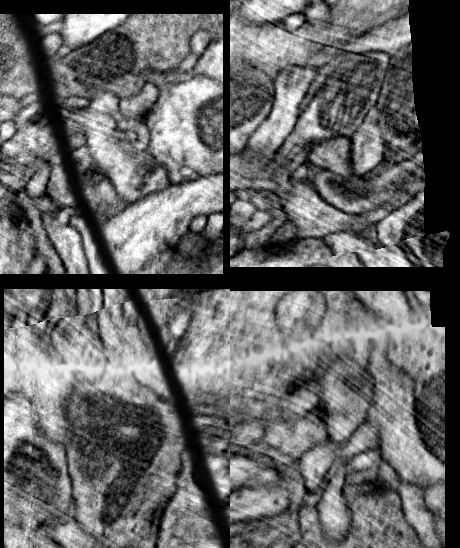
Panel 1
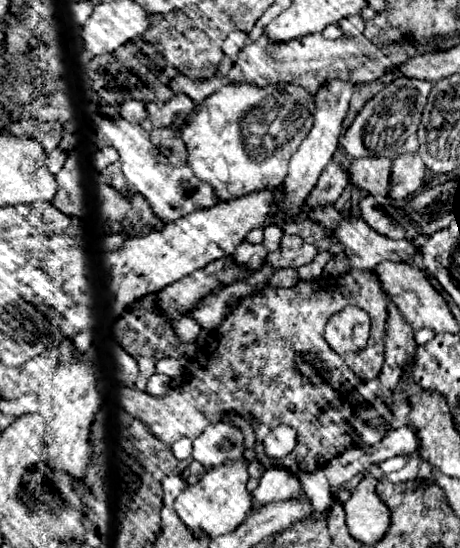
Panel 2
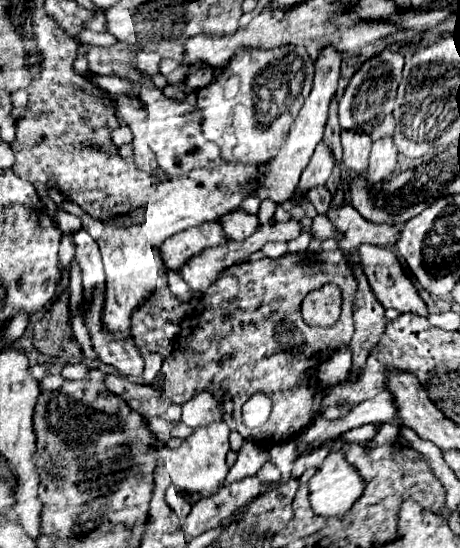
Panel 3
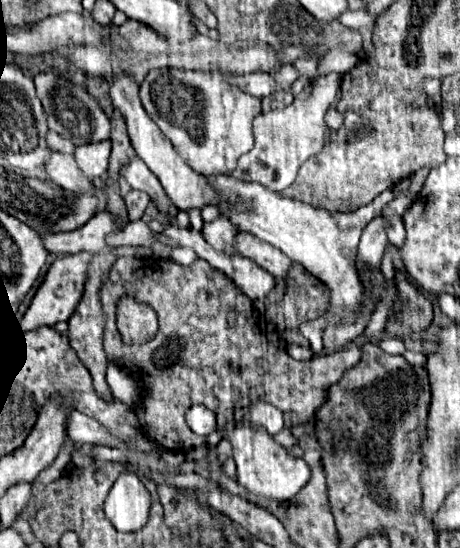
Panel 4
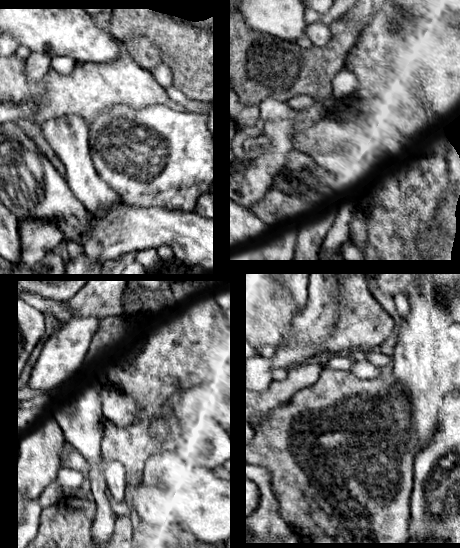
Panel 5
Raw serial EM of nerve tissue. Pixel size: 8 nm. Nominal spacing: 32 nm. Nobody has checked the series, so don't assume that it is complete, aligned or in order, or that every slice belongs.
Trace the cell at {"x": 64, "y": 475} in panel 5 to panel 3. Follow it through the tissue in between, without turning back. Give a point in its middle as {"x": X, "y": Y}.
{"x": 363, "y": 433}

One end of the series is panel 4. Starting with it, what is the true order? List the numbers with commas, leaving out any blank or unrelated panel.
4, 3, 2, 1, 5

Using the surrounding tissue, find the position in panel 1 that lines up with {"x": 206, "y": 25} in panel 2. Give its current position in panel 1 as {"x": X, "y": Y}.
{"x": 176, "y": 19}

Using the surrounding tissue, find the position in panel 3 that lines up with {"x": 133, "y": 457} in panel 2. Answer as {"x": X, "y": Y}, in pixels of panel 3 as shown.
{"x": 128, "y": 446}

